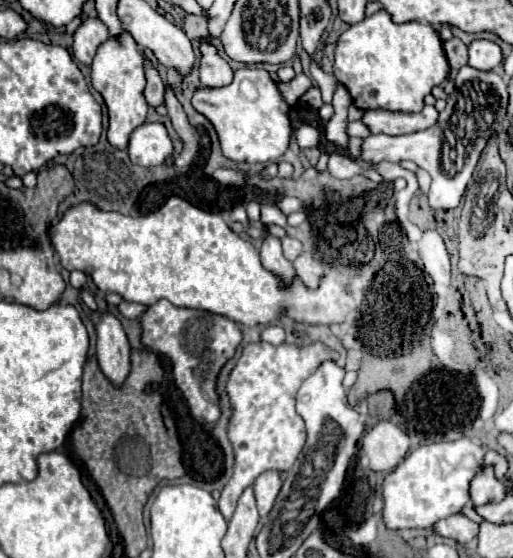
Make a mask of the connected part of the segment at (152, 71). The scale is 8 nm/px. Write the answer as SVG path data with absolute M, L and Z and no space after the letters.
M144 56L144 74L146 74L146 88L144 88L144 96L146 96L146 102L150 106L158 106L164 102L164 84L158 76L158 70L152 66L150 58Z

